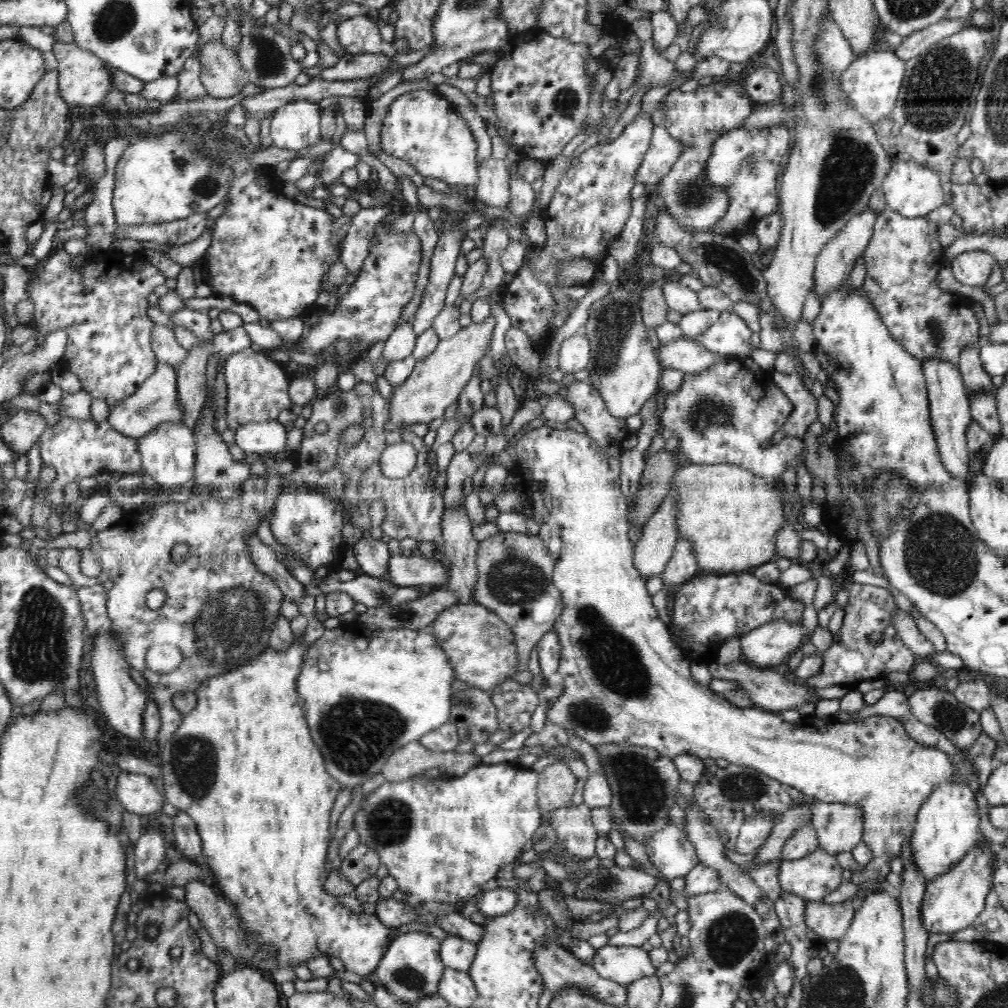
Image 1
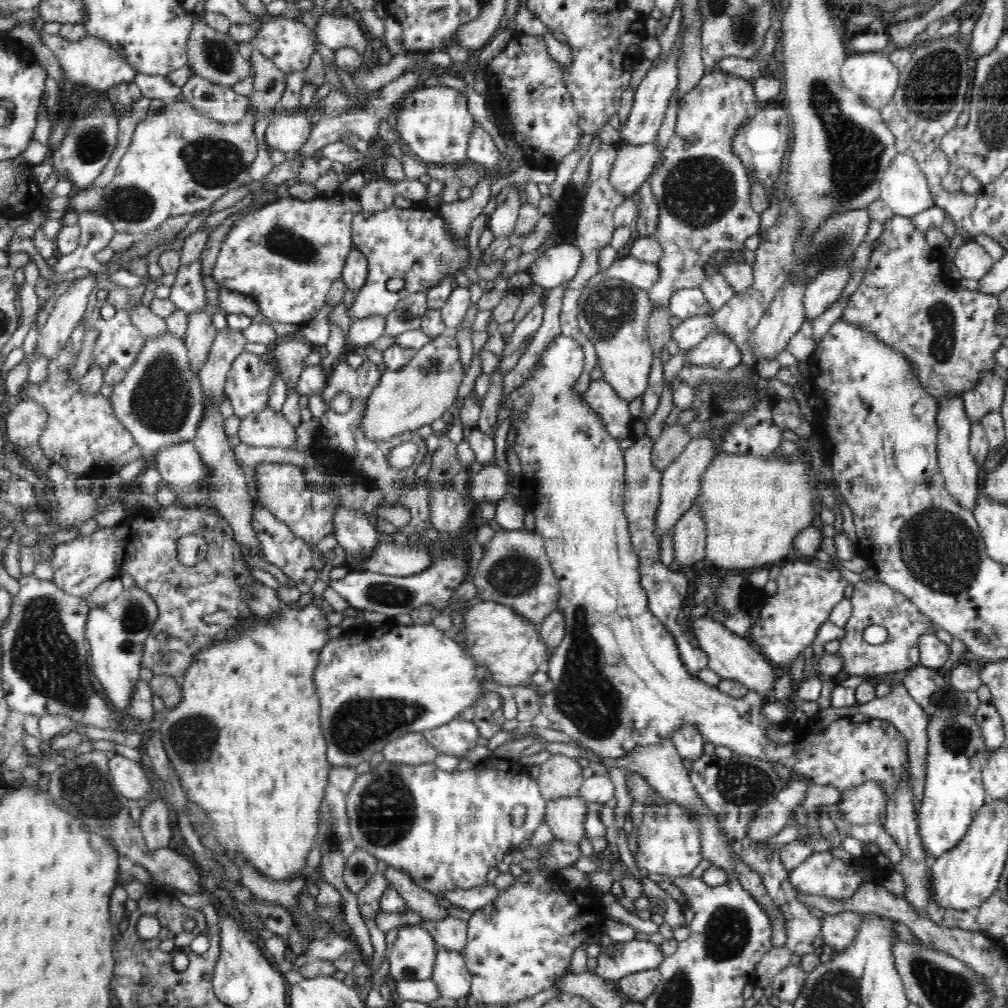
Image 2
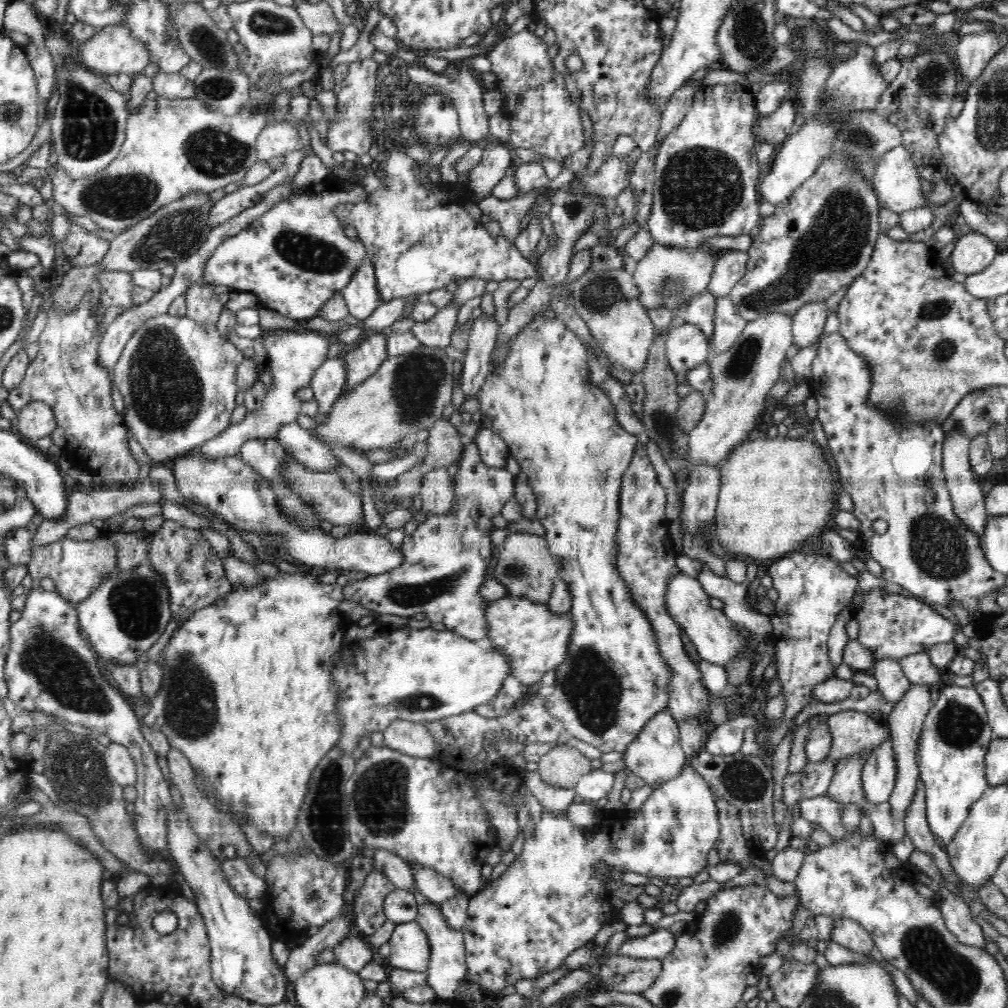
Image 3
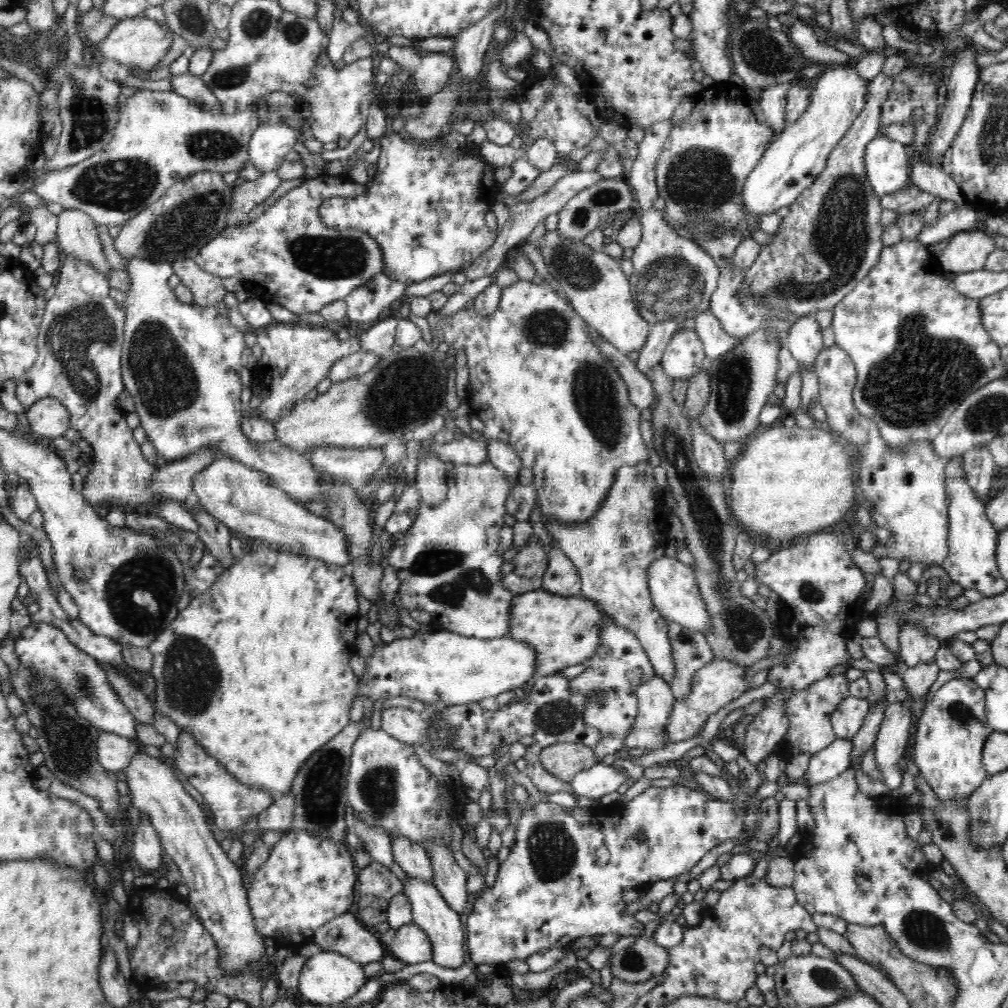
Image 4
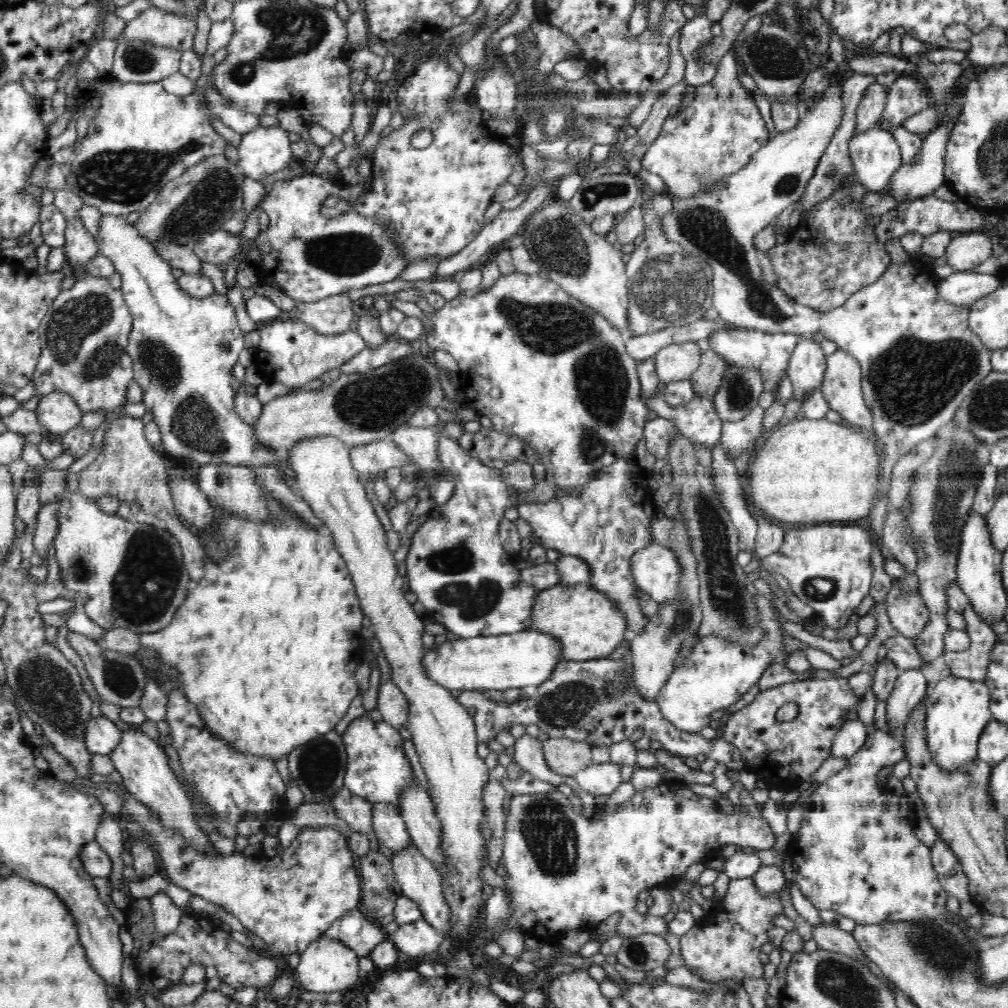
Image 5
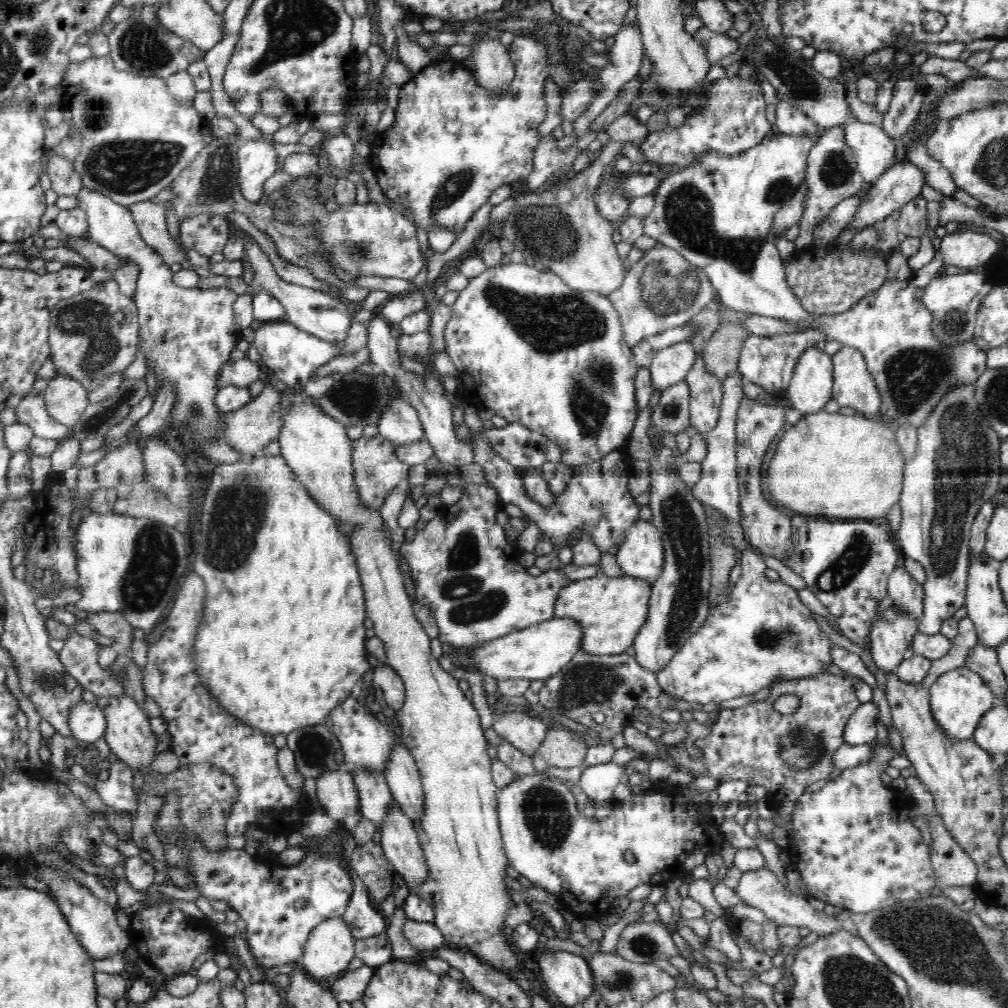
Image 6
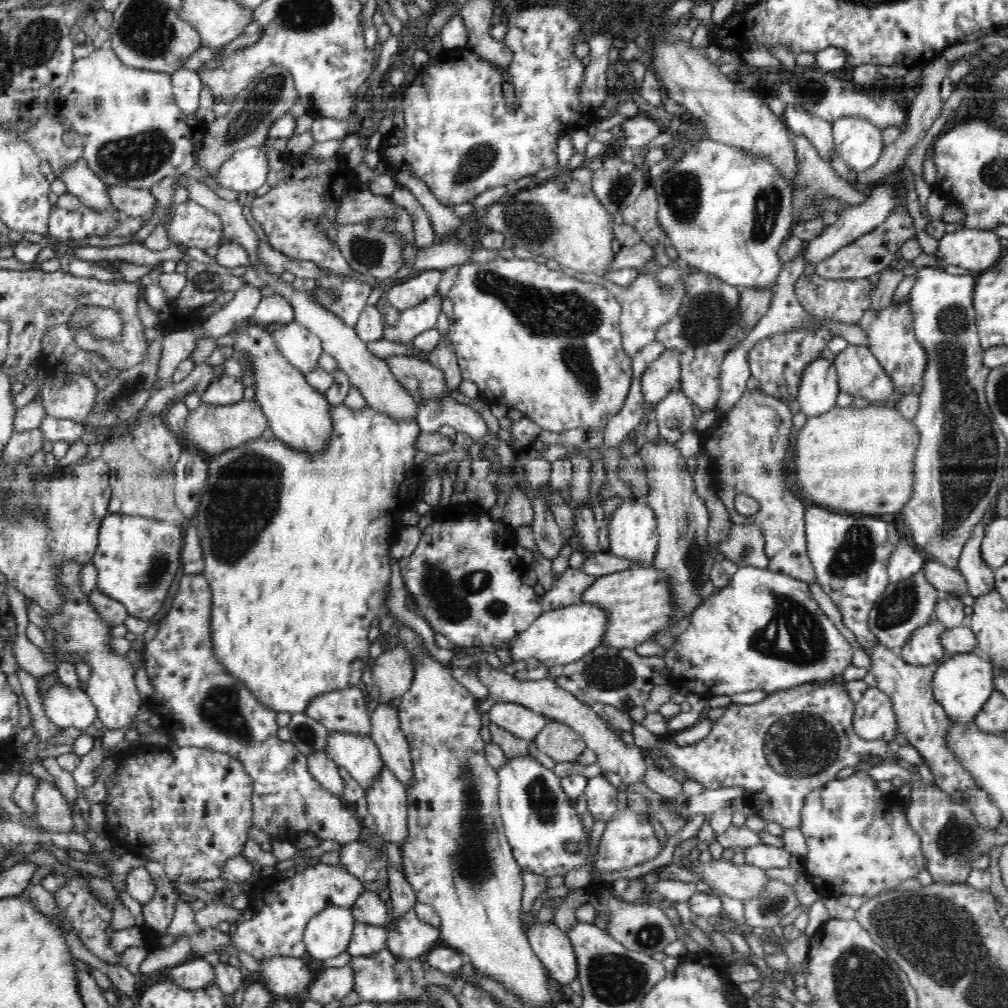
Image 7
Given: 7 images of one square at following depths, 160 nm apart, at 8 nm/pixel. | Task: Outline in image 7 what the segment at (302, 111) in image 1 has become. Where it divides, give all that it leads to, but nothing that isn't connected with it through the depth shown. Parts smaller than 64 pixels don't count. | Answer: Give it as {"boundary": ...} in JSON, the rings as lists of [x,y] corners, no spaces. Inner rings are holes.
{"boundary":[[[248,147],[234,152],[218,170],[216,179],[224,188],[254,194],[268,176],[268,157],[260,147]]]}

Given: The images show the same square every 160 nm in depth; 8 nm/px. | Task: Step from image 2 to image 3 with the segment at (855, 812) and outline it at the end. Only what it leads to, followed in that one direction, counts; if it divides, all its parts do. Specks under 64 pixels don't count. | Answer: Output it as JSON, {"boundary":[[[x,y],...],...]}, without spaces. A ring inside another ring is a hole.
{"boundary":[[[891,737],[880,744],[866,759],[861,774],[862,788],[867,802],[883,804],[892,794],[896,780],[896,759]]]}

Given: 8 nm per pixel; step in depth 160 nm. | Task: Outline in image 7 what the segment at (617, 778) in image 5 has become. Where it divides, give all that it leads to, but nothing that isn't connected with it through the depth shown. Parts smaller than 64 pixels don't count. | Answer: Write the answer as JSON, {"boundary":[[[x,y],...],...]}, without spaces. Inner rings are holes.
{"boundary":[[[605,772],[590,777],[583,793],[588,800],[588,811],[594,820],[607,823],[612,819],[617,808],[617,788],[614,787],[605,775]]]}

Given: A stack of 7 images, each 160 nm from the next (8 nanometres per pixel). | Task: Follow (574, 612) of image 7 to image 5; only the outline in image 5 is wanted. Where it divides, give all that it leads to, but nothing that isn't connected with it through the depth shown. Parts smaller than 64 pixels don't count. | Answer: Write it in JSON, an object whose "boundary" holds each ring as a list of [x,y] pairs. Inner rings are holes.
{"boundary":[[[537,630],[462,638],[425,650],[425,675],[448,690],[508,690],[541,685],[561,660],[561,642]]]}

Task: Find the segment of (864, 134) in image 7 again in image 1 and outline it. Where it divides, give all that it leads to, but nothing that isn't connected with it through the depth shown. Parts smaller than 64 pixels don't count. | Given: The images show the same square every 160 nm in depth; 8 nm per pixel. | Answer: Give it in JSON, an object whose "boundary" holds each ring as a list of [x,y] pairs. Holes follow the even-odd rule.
{"boundary":[[[893,160],[881,189],[885,194],[886,208],[906,218],[926,217],[932,210],[944,204],[944,191],[938,175],[914,161]]]}

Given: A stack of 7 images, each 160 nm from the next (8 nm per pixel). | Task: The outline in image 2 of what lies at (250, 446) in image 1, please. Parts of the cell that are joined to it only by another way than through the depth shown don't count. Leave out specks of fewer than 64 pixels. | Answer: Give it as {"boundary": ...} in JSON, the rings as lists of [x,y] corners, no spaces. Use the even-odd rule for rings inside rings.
{"boundary":[[[270,407],[241,419],[237,435],[248,446],[290,448],[296,442],[295,426],[288,422],[282,411]]]}

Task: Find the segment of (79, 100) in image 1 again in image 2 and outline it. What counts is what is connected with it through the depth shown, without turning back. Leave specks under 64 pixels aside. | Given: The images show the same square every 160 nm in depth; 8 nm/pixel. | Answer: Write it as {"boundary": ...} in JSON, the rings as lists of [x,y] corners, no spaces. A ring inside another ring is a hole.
{"boundary":[[[40,18],[32,21],[32,25],[40,31],[40,38],[44,46],[52,50],[53,55],[59,60],[63,77],[70,80],[76,86],[86,86],[91,93],[104,93],[112,86],[122,82],[130,82],[136,76],[137,70],[130,66],[129,62],[123,57],[124,54],[114,52],[107,42],[102,42],[101,38],[94,38],[86,35],[77,41],[70,41],[62,38],[59,33],[48,35],[45,33],[43,23]]]}

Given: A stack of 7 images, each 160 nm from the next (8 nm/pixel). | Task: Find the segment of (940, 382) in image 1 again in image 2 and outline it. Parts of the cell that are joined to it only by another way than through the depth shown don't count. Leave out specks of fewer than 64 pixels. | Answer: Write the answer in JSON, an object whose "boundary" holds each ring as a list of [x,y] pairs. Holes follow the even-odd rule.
{"boundary":[[[950,396],[950,398],[944,398],[942,402],[939,402],[936,420],[938,425],[938,465],[940,473],[945,478],[946,490],[962,507],[973,512],[979,492],[978,474],[980,474],[980,466],[969,452],[971,425],[974,422],[966,415],[966,409],[964,409],[961,396]]]}

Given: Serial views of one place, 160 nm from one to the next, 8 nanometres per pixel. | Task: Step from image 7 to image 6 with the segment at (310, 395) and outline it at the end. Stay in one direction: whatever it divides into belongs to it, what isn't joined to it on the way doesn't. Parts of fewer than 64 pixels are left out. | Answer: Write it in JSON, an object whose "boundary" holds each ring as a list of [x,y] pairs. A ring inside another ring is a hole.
{"boundary":[[[297,388],[292,389],[293,390],[289,393],[285,392],[281,394],[283,401],[280,406],[282,407],[282,430],[280,430],[280,436],[278,436],[278,442],[281,448],[281,456],[286,460],[286,465],[288,465],[288,467],[294,471],[297,481],[300,482],[302,486],[305,486],[305,489],[309,491],[309,495],[326,512],[329,512],[334,518],[337,518],[337,520],[339,520],[339,524],[350,524],[350,526],[354,526],[353,532],[349,535],[349,541],[361,578],[361,587],[364,595],[366,614],[367,617],[373,622],[375,636],[378,636],[381,642],[383,642],[384,652],[386,653],[385,664],[392,668],[392,670],[396,671],[396,674],[400,676],[405,686],[405,701],[403,702],[400,710],[395,711],[394,717],[401,726],[401,738],[403,740],[403,744],[411,752],[411,755],[414,757],[415,763],[417,764],[418,770],[421,774],[421,784],[423,785],[423,791],[425,793],[423,817],[420,821],[414,823],[414,826],[429,869],[428,879],[426,882],[420,884],[414,893],[416,893],[416,895],[418,895],[418,897],[420,897],[424,902],[432,905],[432,908],[435,912],[433,923],[442,932],[446,945],[452,945],[453,947],[468,947],[470,953],[474,954],[474,956],[477,958],[480,958],[480,960],[482,960],[484,963],[494,966],[496,970],[500,970],[501,972],[508,972],[510,969],[519,968],[522,966],[521,963],[524,957],[520,956],[518,951],[514,949],[514,946],[512,946],[510,943],[510,936],[508,936],[507,930],[503,927],[503,922],[506,918],[506,911],[509,909],[510,905],[514,904],[514,902],[512,899],[510,899],[510,895],[508,895],[508,888],[506,888],[505,885],[505,877],[508,877],[506,869],[509,867],[509,861],[508,857],[506,857],[499,828],[499,817],[497,814],[498,788],[493,781],[493,776],[491,773],[492,759],[488,756],[488,752],[486,751],[486,739],[484,738],[484,730],[480,726],[480,716],[474,708],[474,705],[472,705],[472,702],[466,699],[466,695],[464,695],[464,692],[458,685],[458,680],[454,679],[452,675],[444,671],[444,669],[442,669],[442,667],[440,667],[438,664],[438,660],[432,656],[432,653],[430,653],[431,639],[428,637],[426,631],[424,631],[420,621],[416,619],[416,615],[414,615],[414,610],[411,606],[411,599],[404,588],[404,579],[402,579],[402,571],[400,571],[398,559],[396,559],[396,554],[392,552],[390,531],[385,526],[380,512],[368,507],[364,507],[363,502],[359,500],[358,487],[354,487],[353,449],[352,444],[350,444],[350,439],[346,434],[347,429],[343,426],[343,424],[336,422],[336,420],[330,418],[330,416],[327,414],[324,414],[317,407],[318,405],[316,405],[316,398],[306,395],[306,393],[296,393],[295,389]]]}

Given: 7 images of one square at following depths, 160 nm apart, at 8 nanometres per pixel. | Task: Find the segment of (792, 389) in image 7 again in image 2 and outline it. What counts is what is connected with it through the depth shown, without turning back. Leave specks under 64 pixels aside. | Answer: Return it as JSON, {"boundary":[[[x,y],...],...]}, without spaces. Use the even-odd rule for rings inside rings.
{"boundary":[[[700,287],[677,290],[671,296],[667,308],[673,316],[679,319],[688,319],[694,316],[714,316],[714,312]]]}

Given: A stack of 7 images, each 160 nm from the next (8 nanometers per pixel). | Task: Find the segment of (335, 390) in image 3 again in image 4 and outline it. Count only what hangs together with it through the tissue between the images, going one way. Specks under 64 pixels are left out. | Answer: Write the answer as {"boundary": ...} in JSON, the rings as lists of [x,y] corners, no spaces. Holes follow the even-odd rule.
{"boundary":[[[359,351],[340,360],[336,360],[328,372],[328,380],[334,385],[369,372],[384,357],[378,357],[374,353]]]}

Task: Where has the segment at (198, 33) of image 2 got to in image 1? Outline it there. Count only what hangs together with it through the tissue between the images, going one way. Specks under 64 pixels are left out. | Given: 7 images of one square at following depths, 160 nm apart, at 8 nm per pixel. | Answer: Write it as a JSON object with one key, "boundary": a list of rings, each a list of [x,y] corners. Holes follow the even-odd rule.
{"boundary":[[[220,40],[199,48],[200,82],[214,98],[232,98],[244,90],[247,72],[242,68],[238,53],[227,50]]]}

